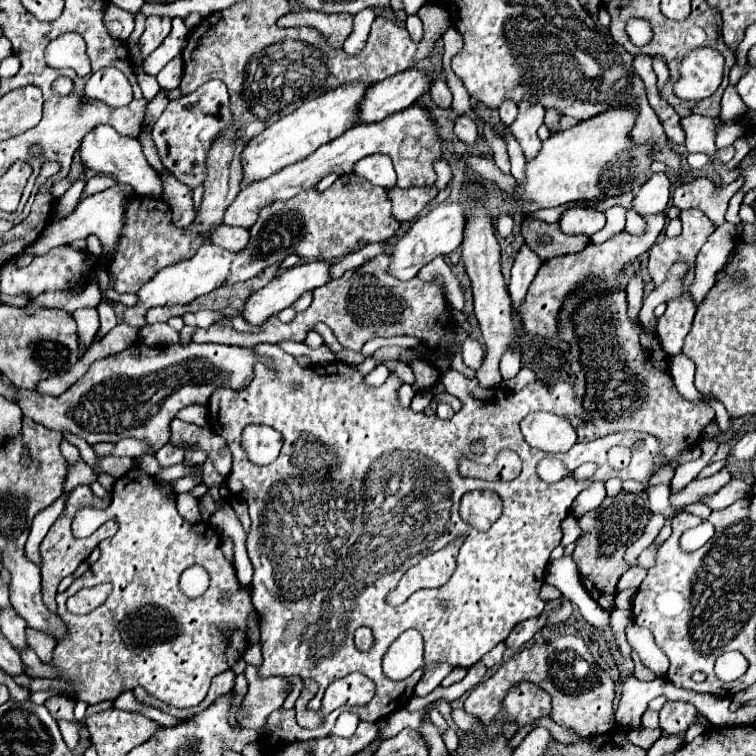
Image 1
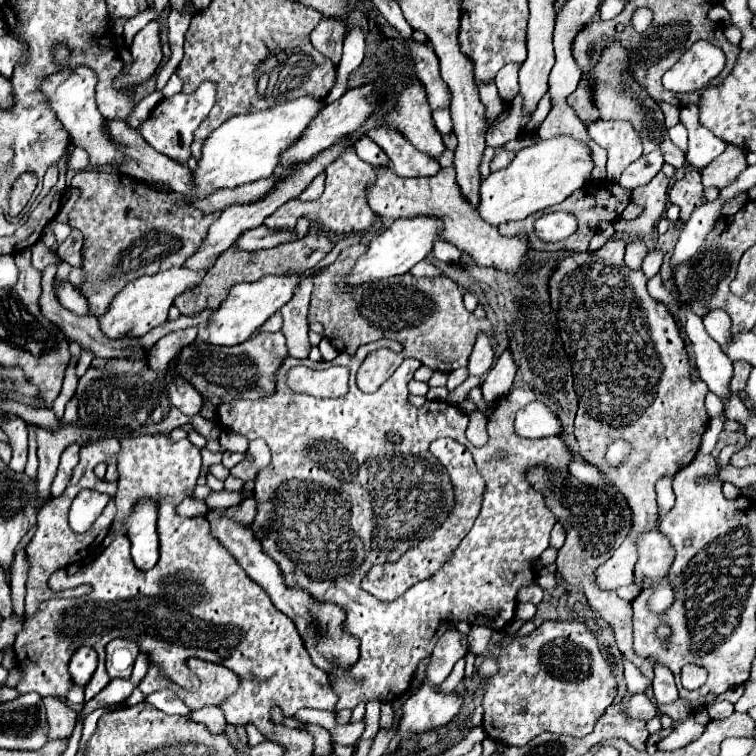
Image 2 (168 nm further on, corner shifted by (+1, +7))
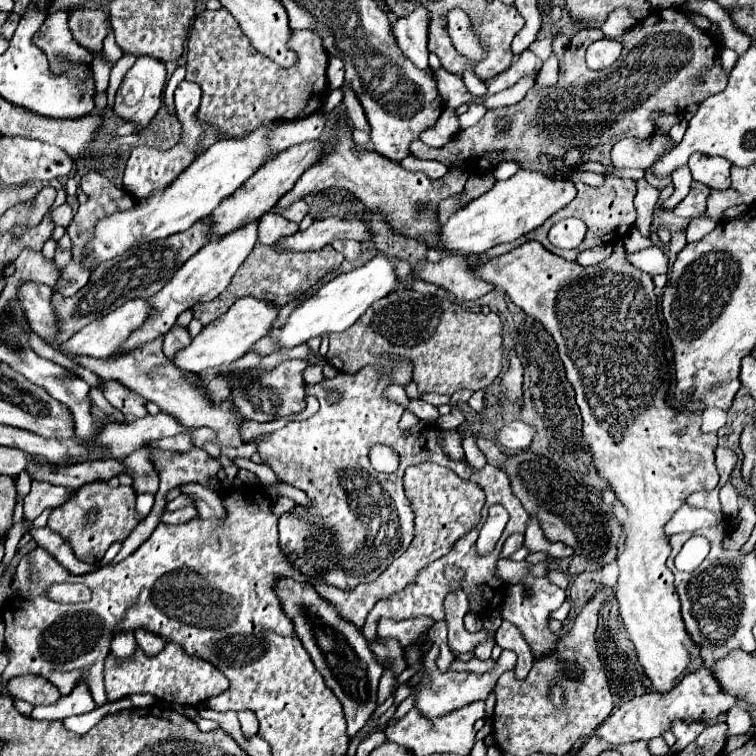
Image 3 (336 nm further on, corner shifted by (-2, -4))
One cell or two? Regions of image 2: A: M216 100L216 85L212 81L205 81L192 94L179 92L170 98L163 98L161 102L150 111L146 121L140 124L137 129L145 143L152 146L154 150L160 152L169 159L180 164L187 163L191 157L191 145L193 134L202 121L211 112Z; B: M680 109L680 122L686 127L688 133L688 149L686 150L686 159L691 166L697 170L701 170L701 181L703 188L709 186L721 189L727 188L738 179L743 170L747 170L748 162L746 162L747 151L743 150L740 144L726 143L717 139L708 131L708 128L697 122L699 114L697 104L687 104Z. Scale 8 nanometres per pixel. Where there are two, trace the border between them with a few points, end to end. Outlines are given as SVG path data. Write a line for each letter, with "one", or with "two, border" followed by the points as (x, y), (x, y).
A: one
B: two, border (727, 143), (723, 152), (701, 170)

